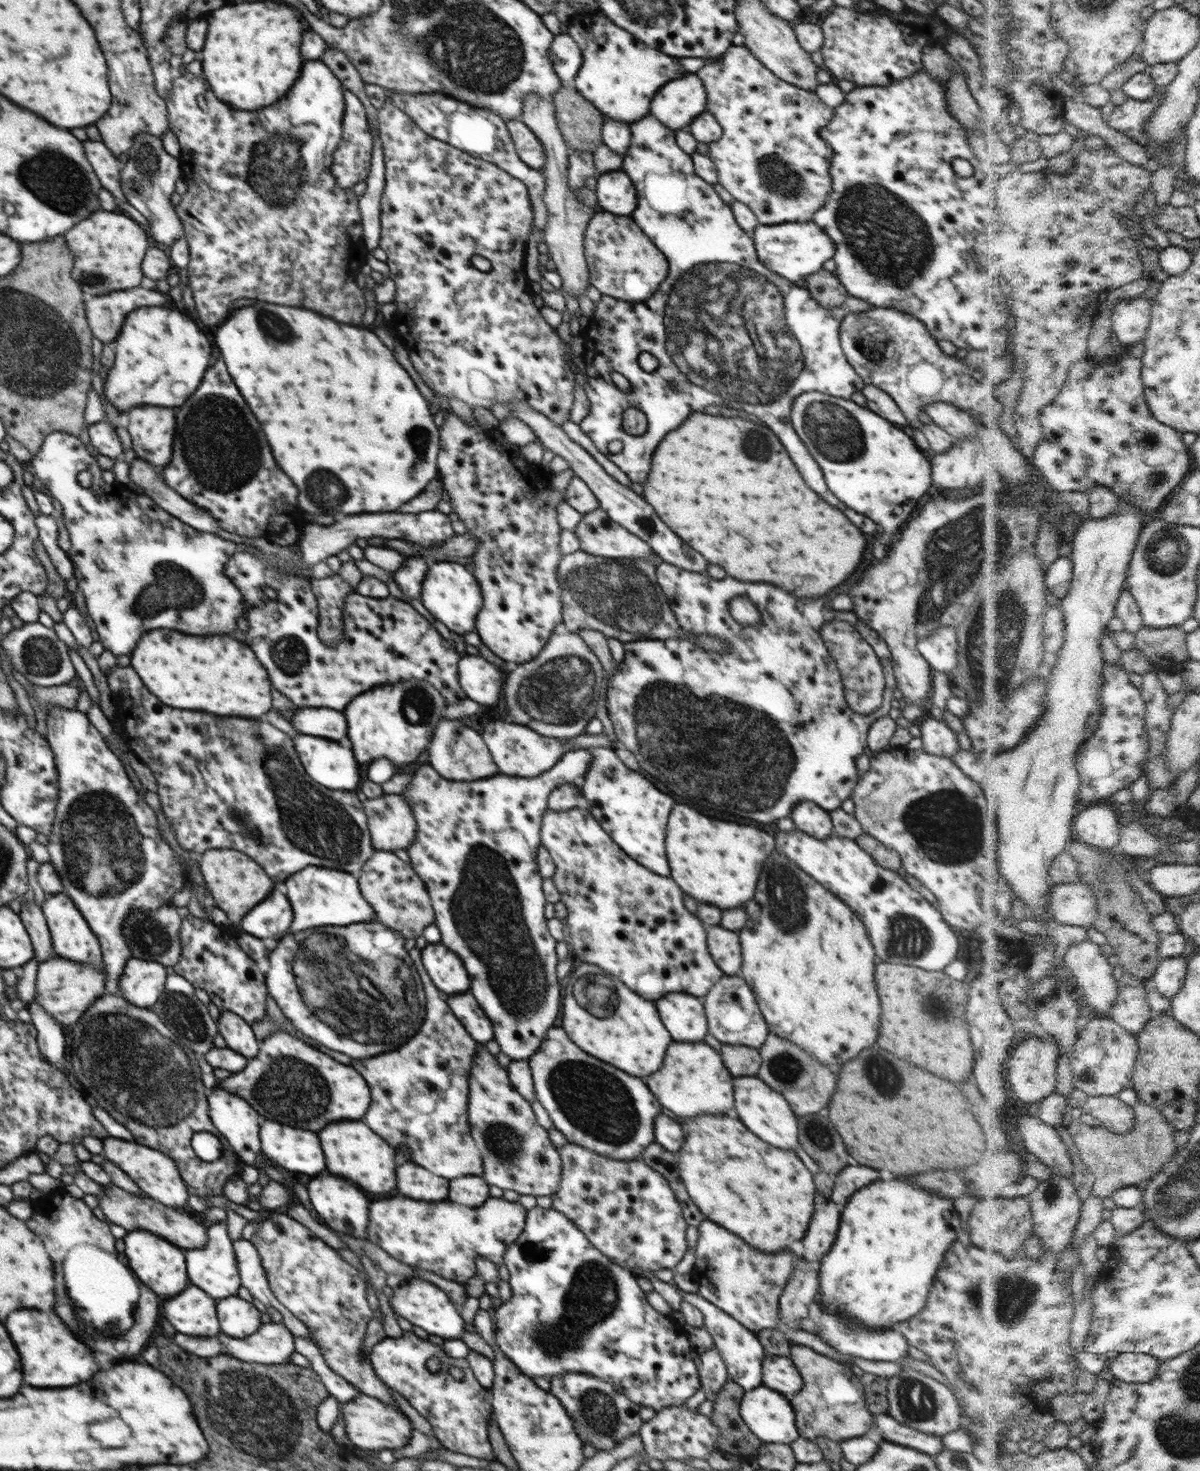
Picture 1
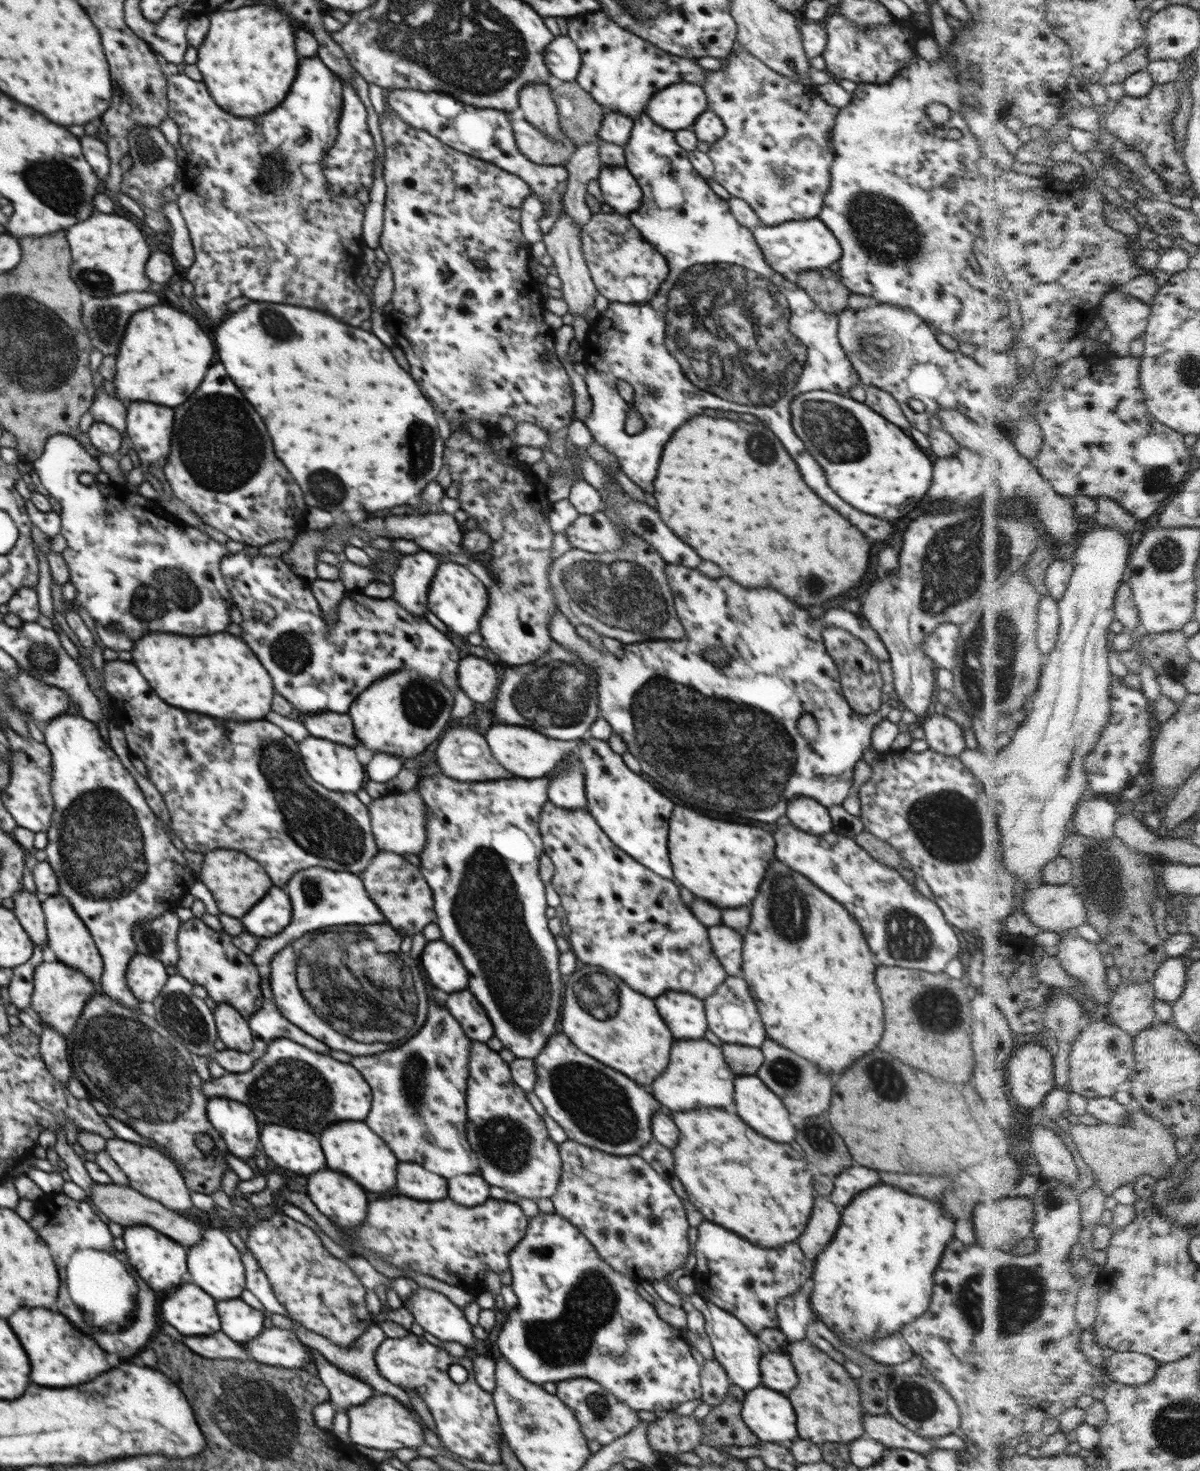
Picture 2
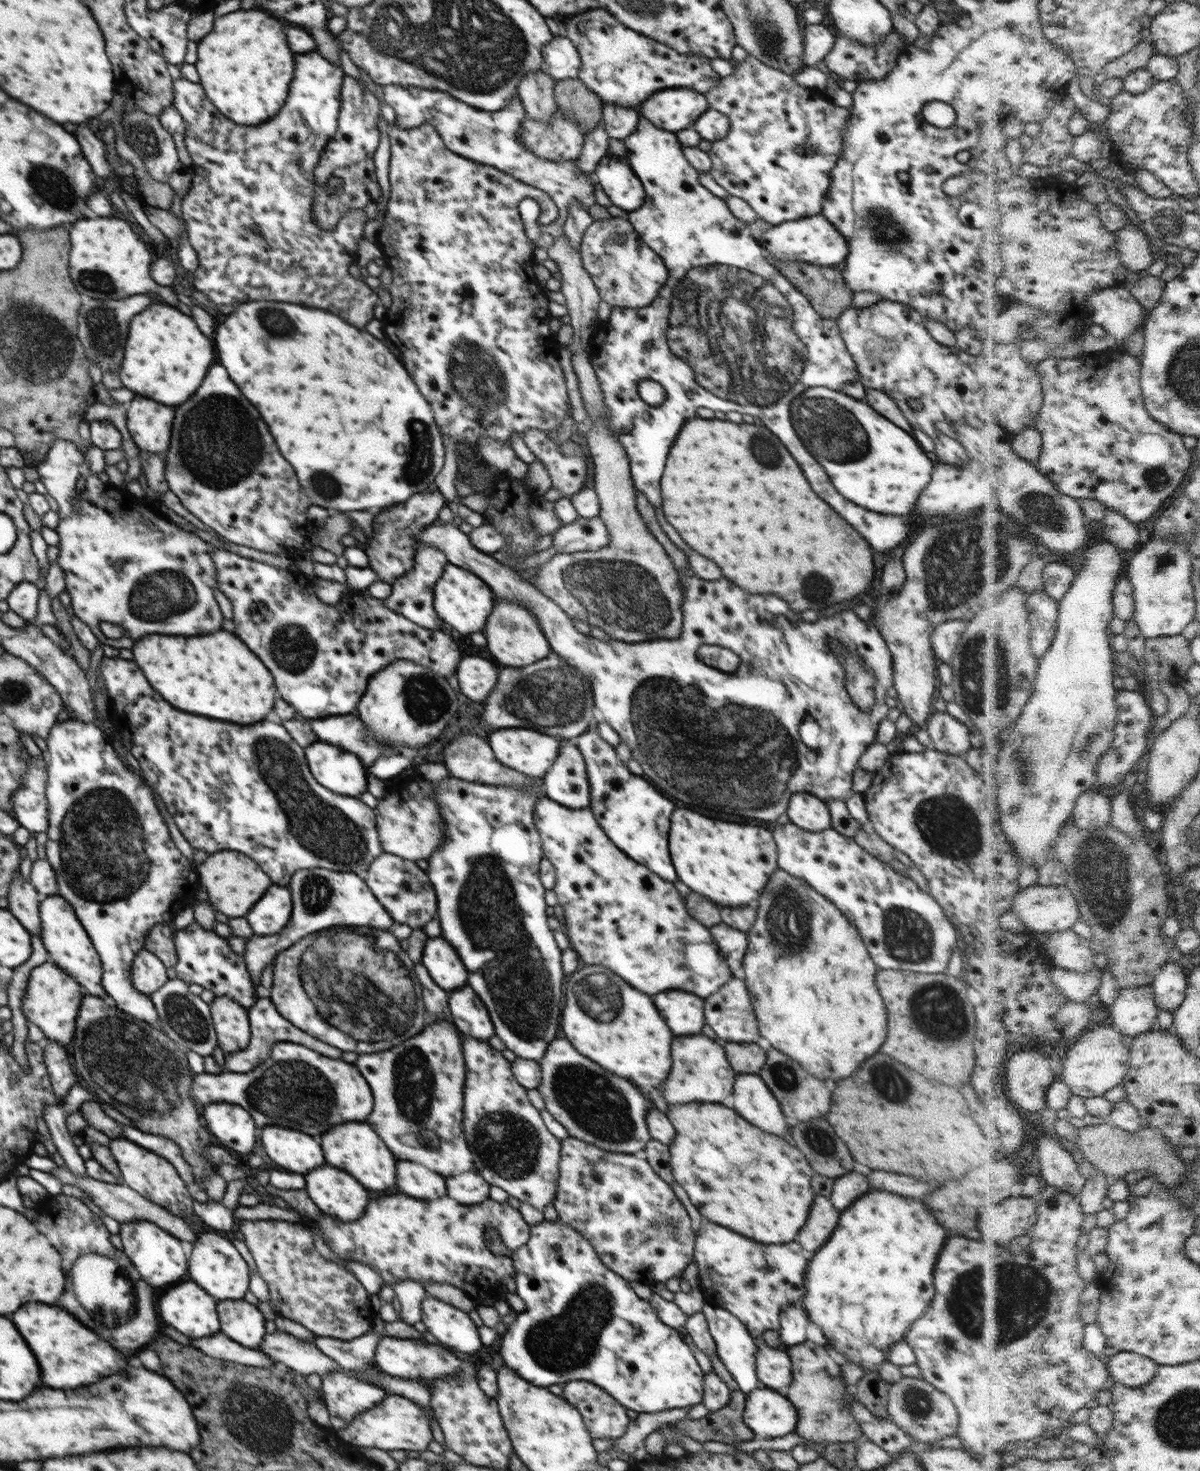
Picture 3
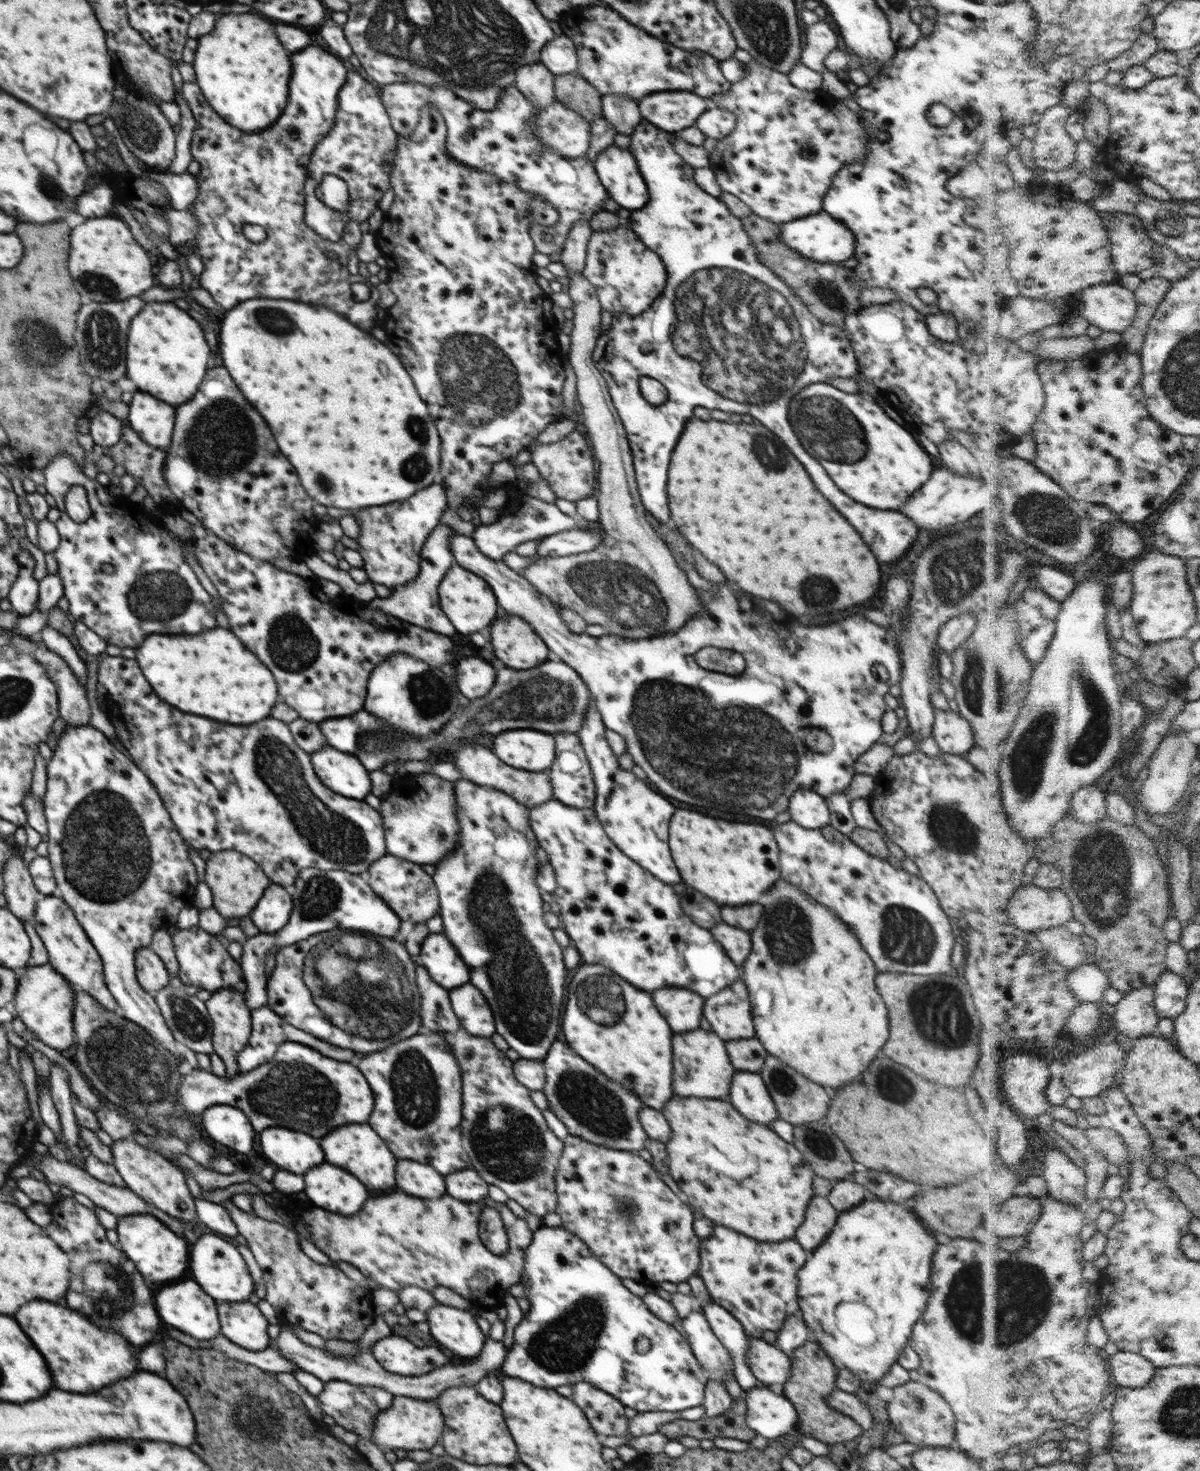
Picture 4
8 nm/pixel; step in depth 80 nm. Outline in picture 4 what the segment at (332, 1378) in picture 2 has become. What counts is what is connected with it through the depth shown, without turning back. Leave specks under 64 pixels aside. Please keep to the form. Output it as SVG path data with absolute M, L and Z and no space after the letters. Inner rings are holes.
M332 1380L324 1384L322 1392L315 1396L315 1400L324 1413L334 1418L335 1424L358 1434L359 1440L368 1442L368 1440L371 1440L376 1415L381 1410L390 1408L394 1397L391 1392L378 1387L354 1385L344 1381Z

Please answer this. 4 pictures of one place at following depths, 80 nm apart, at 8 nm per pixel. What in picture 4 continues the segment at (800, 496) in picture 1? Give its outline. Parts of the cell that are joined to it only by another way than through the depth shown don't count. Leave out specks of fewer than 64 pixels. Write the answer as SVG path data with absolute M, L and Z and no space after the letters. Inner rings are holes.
M718 420L686 424L668 470L668 506L676 528L744 592L778 602L792 614L826 614L868 602L879 591L880 566L860 534L814 488L804 466L764 426Z

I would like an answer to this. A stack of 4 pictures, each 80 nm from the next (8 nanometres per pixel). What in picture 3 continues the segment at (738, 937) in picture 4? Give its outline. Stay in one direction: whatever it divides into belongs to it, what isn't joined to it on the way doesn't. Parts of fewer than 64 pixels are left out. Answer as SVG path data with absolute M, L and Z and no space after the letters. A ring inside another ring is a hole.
M720 922L709 927L721 955L726 959L734 977L745 980L743 958L748 948L748 937L745 932L730 928Z

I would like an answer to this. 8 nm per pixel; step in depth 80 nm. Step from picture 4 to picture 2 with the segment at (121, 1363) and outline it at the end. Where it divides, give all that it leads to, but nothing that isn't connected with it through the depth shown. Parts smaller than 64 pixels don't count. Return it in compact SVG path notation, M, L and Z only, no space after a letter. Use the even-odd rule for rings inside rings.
M22 1308L8 1318L8 1324L12 1326L24 1350L28 1352L32 1380L40 1386L48 1388L78 1386L110 1370L106 1352L92 1338L80 1336L80 1332L58 1312L50 1312L46 1308Z

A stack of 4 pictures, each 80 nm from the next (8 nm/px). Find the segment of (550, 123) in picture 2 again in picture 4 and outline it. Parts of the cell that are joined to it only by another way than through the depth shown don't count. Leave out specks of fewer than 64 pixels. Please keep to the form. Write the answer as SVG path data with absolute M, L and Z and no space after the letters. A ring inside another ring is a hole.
M541 62L518 67L515 86L530 103L543 111L555 99L554 75Z

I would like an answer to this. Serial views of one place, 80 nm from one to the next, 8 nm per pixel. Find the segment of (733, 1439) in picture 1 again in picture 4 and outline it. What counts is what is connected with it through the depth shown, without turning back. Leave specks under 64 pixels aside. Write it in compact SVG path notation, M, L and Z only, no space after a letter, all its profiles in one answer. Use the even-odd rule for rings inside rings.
M743 1395L734 1400L732 1406L721 1416L703 1416L696 1421L676 1419L662 1424L657 1431L671 1440L681 1436L692 1436L703 1442L713 1441L714 1438L736 1438L749 1442L757 1432L746 1424L746 1411Z

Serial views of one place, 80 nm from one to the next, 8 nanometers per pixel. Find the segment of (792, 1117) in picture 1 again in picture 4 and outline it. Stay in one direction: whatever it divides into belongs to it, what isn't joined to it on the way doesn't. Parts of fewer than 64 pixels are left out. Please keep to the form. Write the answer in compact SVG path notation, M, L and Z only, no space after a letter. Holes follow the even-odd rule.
M735 1071L730 1088L730 1102L752 1122L770 1124L780 1119L776 1105L758 1073Z

